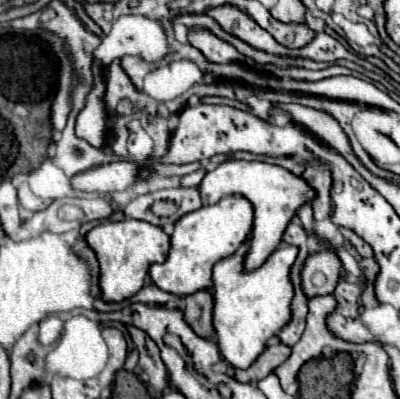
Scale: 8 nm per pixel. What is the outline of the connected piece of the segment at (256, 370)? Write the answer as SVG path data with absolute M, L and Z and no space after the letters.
M275 344L269 346L261 352L261 356L245 370L233 370L231 366L227 368L227 374L237 382L259 382L261 378L265 378L267 374L271 374L279 364L283 364L287 360L287 356L291 354L291 348L285 344Z

